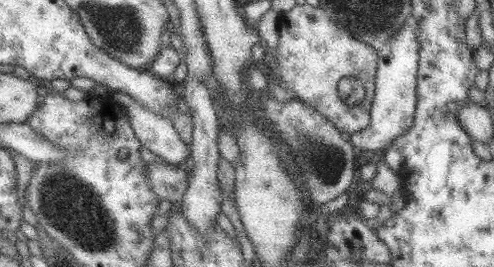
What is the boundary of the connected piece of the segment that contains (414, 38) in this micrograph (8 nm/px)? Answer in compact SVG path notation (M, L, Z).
M411 18L393 40L380 50L377 68L377 96L371 110L371 126L363 132L351 135L355 146L373 152L396 147L401 137L409 134L416 125L420 104L421 41L419 23Z

